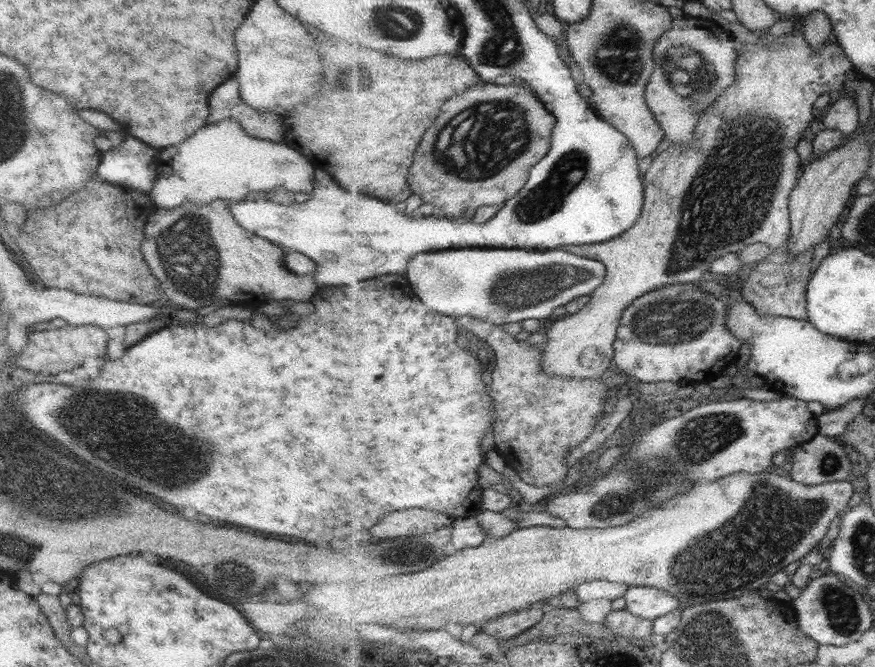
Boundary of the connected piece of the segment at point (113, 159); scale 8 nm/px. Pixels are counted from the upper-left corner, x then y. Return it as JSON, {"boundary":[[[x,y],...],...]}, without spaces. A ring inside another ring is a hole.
{"boundary":[[[125,136],[119,150],[105,151],[96,173],[107,182],[148,192],[157,180],[157,150],[133,136]]]}

